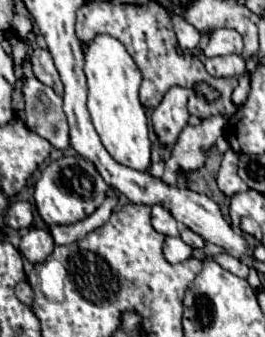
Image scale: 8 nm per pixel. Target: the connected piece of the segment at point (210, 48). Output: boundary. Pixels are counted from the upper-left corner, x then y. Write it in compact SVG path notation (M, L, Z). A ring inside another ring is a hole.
M221 28L215 30L209 38L207 48L203 50L205 56L225 56L225 54L241 54L243 52L243 40L237 30Z

